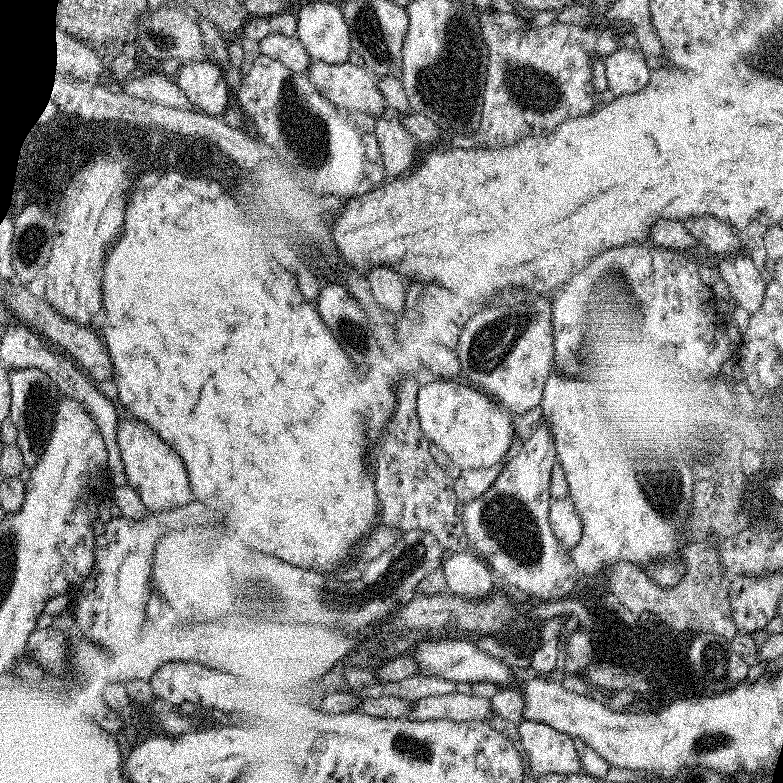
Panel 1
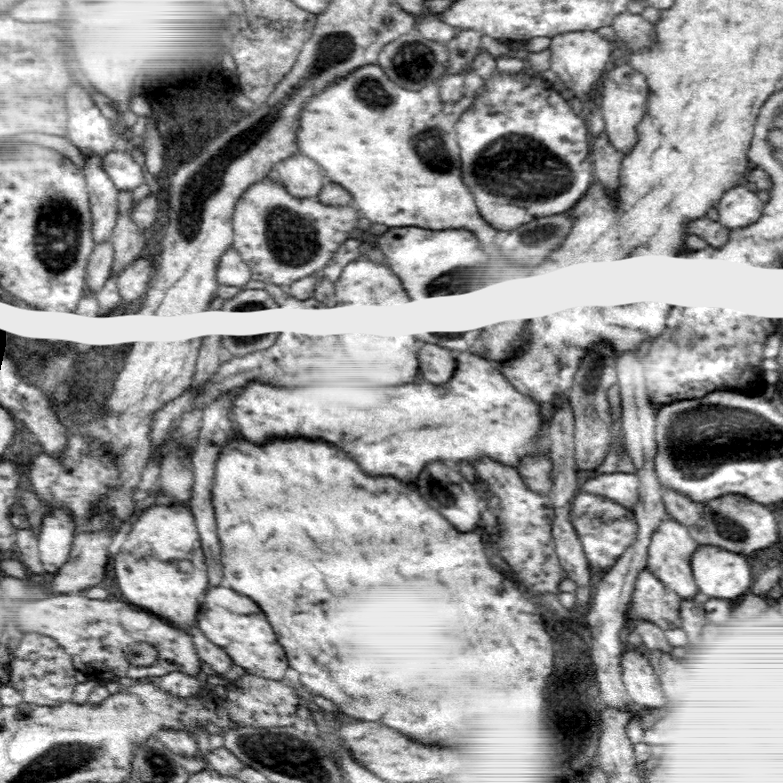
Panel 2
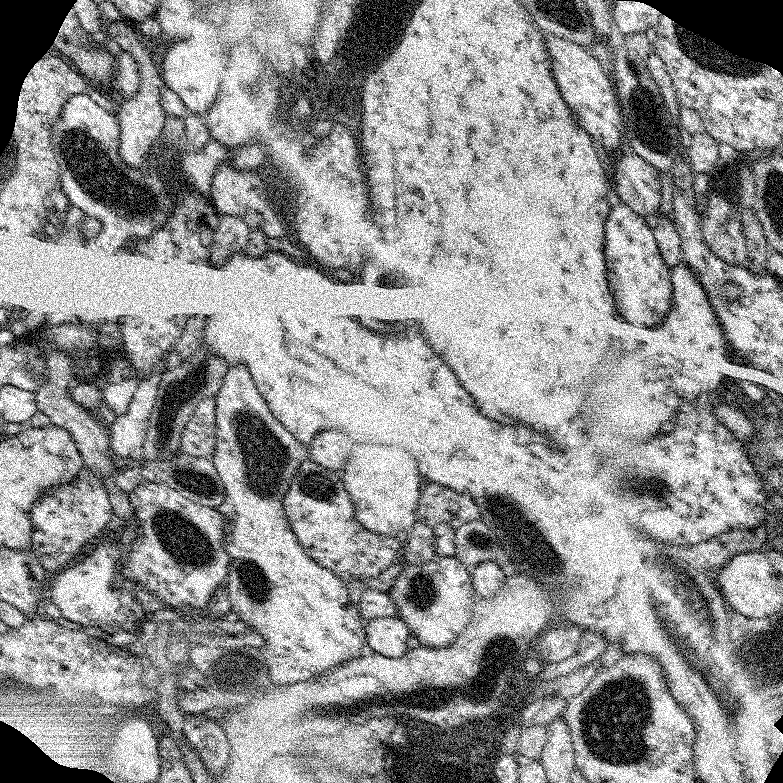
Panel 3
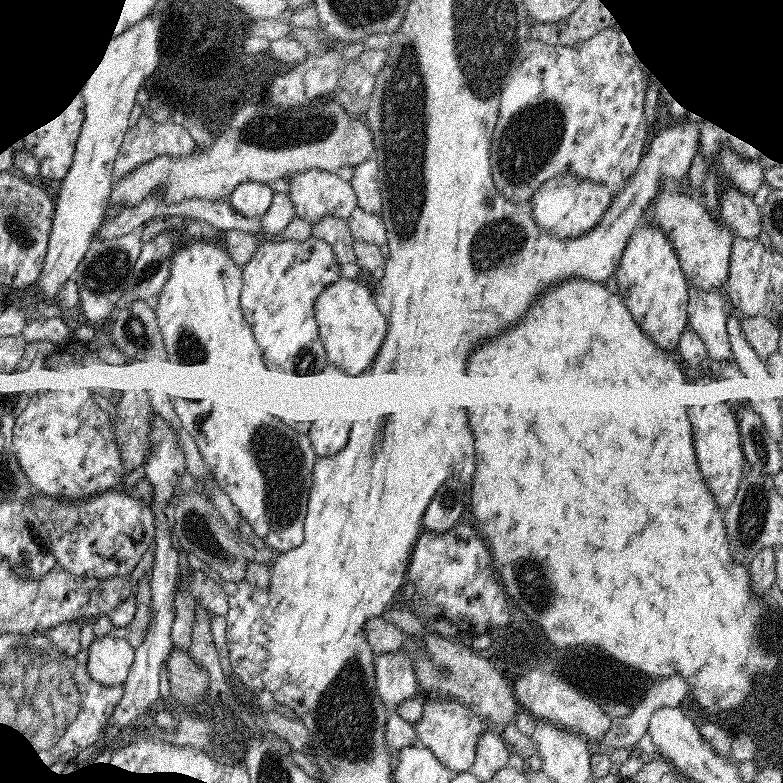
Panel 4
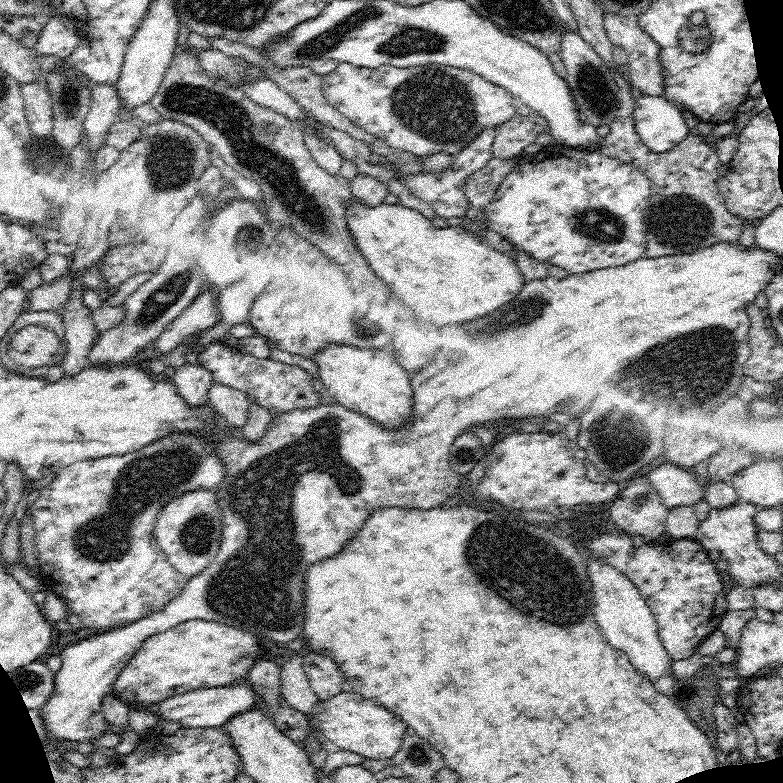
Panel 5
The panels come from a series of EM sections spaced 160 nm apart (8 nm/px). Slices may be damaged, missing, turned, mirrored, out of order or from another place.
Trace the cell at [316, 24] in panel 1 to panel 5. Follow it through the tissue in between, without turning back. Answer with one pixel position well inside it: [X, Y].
[764, 485]

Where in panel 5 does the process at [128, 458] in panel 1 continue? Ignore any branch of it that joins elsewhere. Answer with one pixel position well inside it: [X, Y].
[193, 656]

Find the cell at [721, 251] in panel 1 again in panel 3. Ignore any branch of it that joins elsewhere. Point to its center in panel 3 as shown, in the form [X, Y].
[77, 511]

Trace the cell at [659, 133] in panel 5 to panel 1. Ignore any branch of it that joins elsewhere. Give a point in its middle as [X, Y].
[626, 70]

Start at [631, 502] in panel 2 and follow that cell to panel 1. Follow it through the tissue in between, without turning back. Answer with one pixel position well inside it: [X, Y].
[398, 145]

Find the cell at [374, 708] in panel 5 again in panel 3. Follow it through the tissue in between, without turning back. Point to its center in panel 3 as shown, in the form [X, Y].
[592, 96]

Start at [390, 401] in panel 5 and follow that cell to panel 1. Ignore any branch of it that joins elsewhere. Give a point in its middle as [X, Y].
[475, 431]

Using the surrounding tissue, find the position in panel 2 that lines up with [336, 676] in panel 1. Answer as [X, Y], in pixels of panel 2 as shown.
[108, 392]

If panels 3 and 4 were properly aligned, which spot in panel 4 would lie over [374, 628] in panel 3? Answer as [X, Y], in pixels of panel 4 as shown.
[239, 221]

